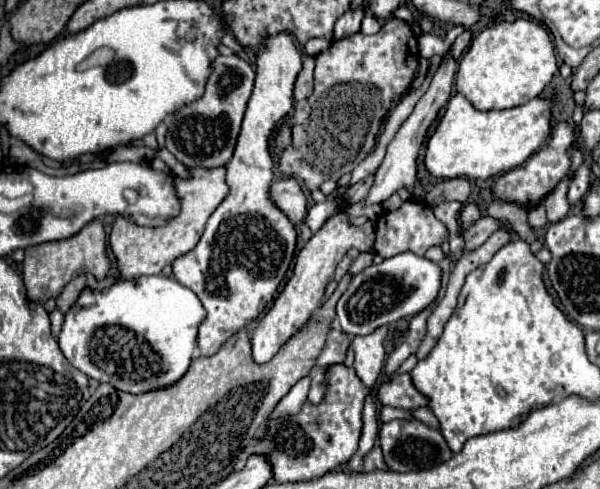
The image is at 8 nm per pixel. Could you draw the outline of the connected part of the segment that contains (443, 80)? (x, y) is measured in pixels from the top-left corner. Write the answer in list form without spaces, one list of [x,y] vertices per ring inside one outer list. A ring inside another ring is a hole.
[[[445,59],[443,65],[437,69],[429,89],[423,93],[423,97],[419,99],[419,103],[415,105],[413,113],[407,117],[407,121],[399,127],[397,135],[393,137],[393,141],[387,147],[385,159],[381,163],[381,167],[375,173],[375,183],[369,189],[367,195],[367,203],[383,203],[385,199],[389,199],[393,193],[397,193],[399,189],[409,189],[417,183],[417,157],[419,157],[419,149],[423,147],[427,129],[431,127],[431,123],[437,119],[441,107],[449,101],[451,95],[451,87],[453,87],[453,77],[457,71],[457,61],[453,59]]]

